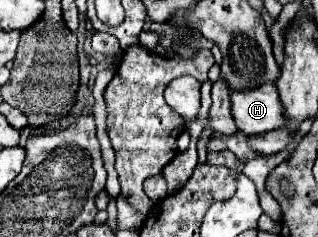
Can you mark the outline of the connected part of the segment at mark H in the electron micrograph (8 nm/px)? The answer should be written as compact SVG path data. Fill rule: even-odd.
M273 82L231 92L231 114L237 128L247 136L283 126L283 108Z

